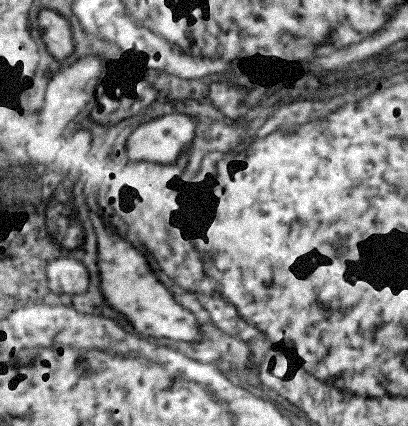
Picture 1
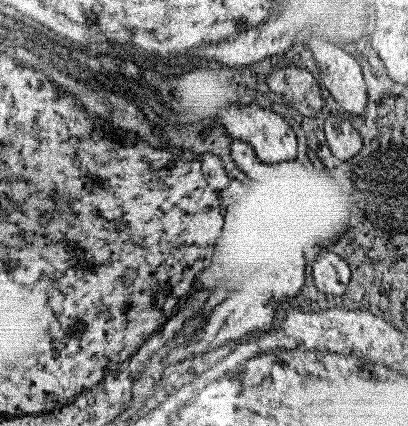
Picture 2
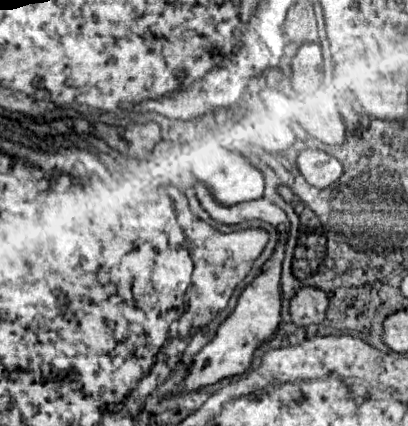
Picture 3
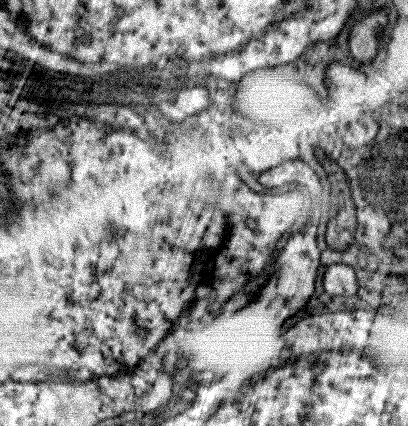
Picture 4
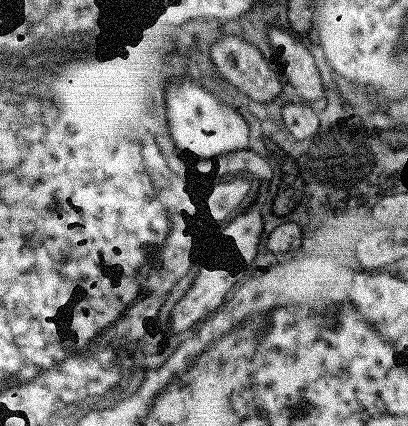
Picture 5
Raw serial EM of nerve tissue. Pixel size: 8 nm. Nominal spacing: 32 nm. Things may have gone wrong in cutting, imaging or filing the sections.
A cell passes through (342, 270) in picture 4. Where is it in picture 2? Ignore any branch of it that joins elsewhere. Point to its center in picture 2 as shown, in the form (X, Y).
(331, 272)

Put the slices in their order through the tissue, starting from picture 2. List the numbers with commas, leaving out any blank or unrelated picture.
2, 3, 1, 5, 4

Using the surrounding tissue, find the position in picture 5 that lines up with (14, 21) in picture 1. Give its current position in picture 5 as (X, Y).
(335, 1)

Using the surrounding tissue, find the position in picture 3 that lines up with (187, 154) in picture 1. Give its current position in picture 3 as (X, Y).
(202, 196)

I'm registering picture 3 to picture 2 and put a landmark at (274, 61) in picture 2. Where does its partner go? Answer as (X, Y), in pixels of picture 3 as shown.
(218, 115)

